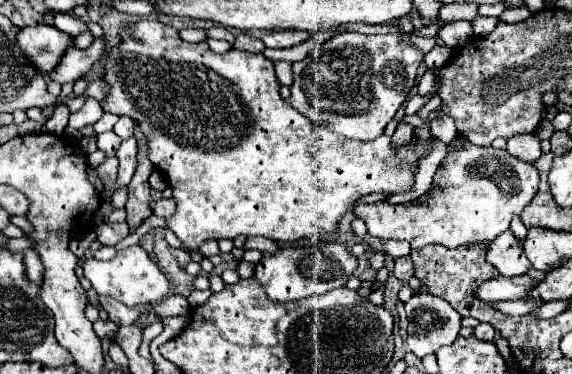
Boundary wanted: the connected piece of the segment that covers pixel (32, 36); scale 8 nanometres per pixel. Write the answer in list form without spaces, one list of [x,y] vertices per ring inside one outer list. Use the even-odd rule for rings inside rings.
[[[36,24],[32,28],[22,28],[16,34],[18,46],[28,54],[32,64],[48,74],[56,68],[58,60],[66,52],[68,46],[72,46],[72,36],[60,32],[54,26],[48,24]]]

